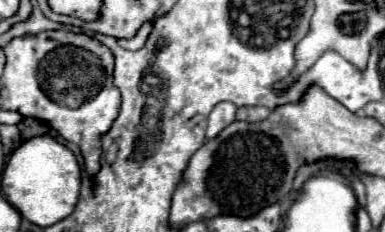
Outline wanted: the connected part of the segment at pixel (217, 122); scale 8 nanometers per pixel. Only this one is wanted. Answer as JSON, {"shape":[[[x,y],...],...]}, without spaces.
{"shape":[[[221,101],[213,107],[213,111],[209,113],[209,125],[207,125],[207,137],[213,139],[217,137],[217,133],[221,129],[225,129],[231,121],[235,121],[235,111],[237,105],[233,105],[231,101]]]}

